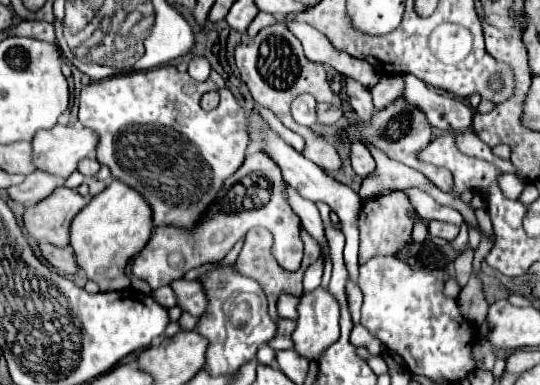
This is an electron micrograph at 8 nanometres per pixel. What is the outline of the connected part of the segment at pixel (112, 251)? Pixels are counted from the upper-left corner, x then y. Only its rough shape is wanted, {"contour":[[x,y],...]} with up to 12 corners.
{"contour":[[124,182],[72,220],[80,272],[126,290],[126,264],[148,242],[152,210]]}

